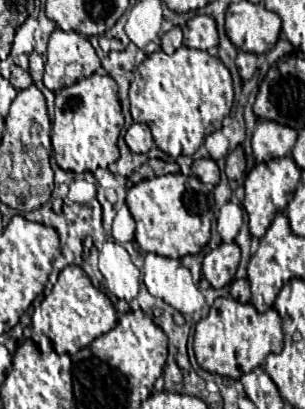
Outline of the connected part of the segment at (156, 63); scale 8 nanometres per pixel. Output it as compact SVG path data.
M180 47L172 55L164 51L156 51L144 59L142 65L134 69L134 79L130 83L130 111L136 123L146 123L152 131L154 143L158 149L168 153L170 157L178 155L194 155L194 151L204 143L202 137L222 127L222 119L230 113L234 101L232 77L230 71L218 57L210 57L206 51Z

